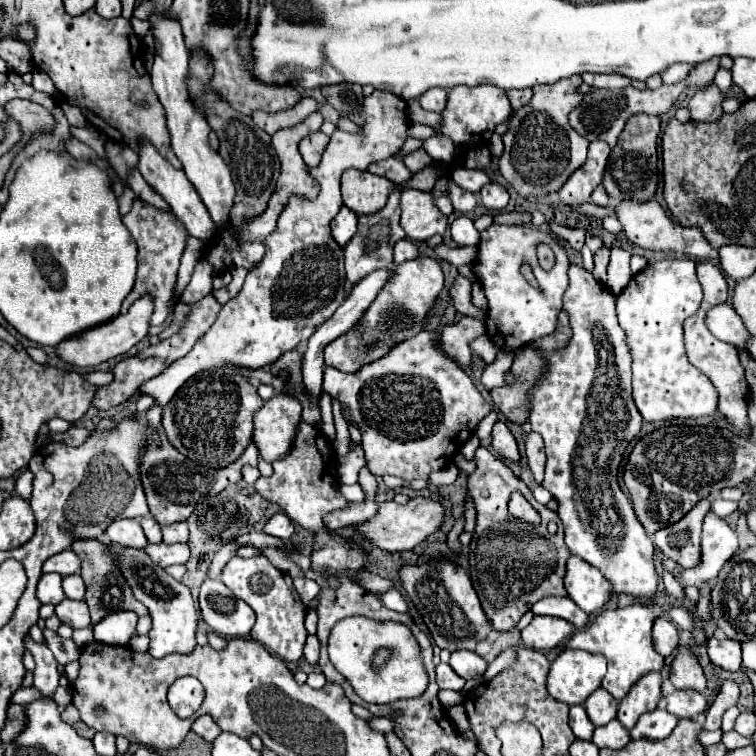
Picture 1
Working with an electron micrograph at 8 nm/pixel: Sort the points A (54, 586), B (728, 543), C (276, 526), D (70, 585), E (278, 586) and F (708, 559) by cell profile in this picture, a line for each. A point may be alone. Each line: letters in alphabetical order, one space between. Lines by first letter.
A
B F
C
D
E

